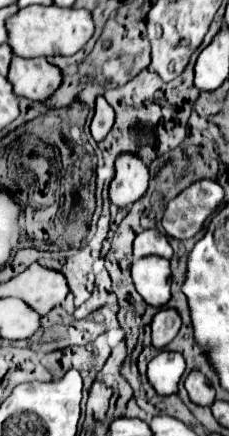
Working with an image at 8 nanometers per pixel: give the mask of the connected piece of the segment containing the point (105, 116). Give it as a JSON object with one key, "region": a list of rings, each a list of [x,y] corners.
{"region":[[[99,95],[97,97],[97,107],[95,107],[95,117],[91,121],[91,135],[93,135],[95,141],[105,139],[105,135],[113,127],[113,119],[115,119],[113,107],[107,103],[107,99],[103,95]]]}

